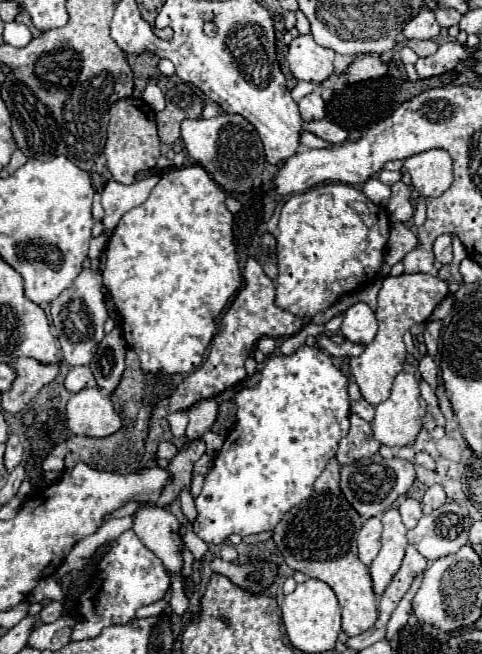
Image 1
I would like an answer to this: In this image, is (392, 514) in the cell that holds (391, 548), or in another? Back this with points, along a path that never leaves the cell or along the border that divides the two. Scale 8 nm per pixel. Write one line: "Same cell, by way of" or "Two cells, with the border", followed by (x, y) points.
Same cell, by way of (396, 545)

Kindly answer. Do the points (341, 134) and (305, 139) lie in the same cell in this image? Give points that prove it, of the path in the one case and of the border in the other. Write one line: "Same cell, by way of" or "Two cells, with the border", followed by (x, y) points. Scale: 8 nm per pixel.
Two cells, with the border (303, 129), (315, 134), (318, 138), (322, 138), (322, 140), (326, 140), (326, 142), (331, 142), (333, 145)

